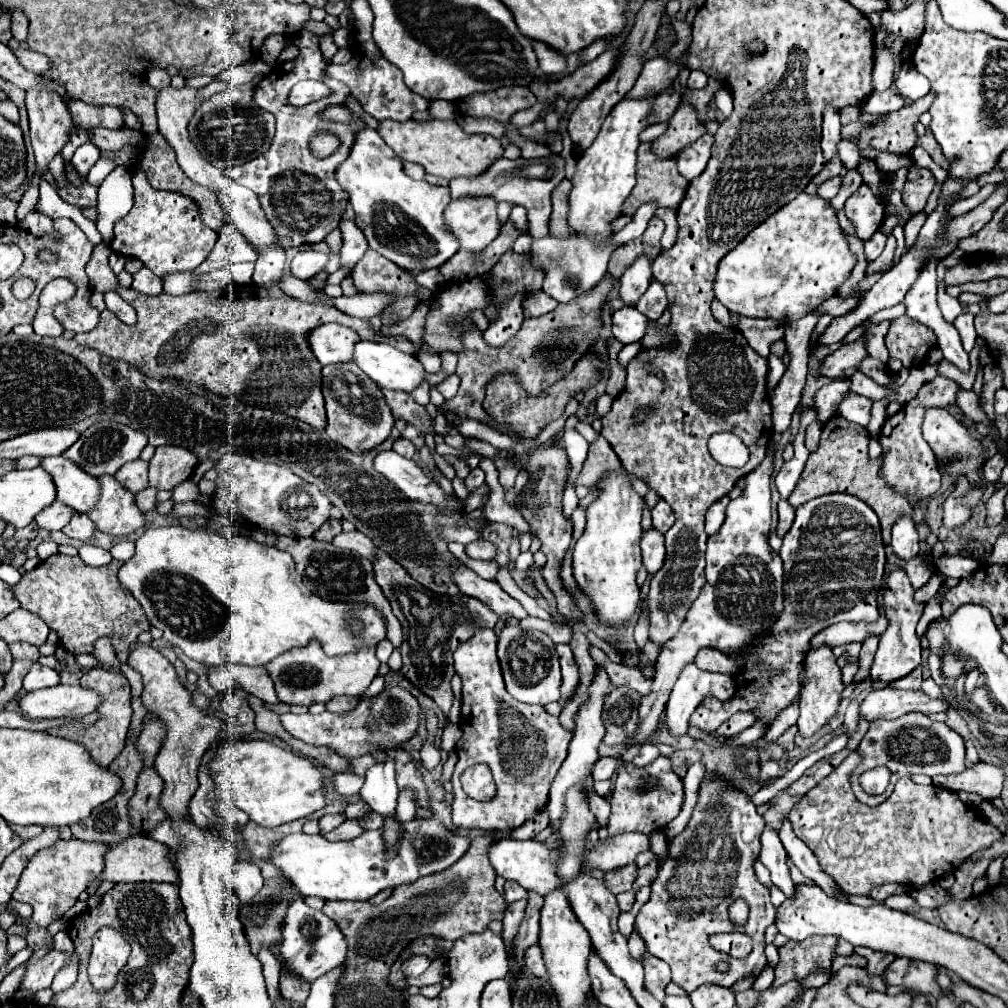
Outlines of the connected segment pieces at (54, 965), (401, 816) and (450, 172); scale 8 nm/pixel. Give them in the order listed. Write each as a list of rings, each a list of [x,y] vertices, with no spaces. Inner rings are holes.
[[[49,950],[43,958],[39,960],[31,960],[25,968],[25,976],[19,984],[21,990],[29,990],[29,992],[39,992],[43,988],[49,988],[55,974],[63,968],[63,962],[67,962],[69,956],[57,950]]]
[[[403,790],[399,792],[397,799],[397,808],[395,808],[395,818],[399,822],[407,822],[407,820],[413,820],[415,818],[415,808],[417,808],[417,802],[413,798],[413,792],[411,790]]]
[[[383,120],[379,124],[381,138],[395,150],[401,160],[421,164],[427,174],[453,180],[453,178],[475,178],[481,176],[499,156],[503,156],[501,140],[493,136],[481,134],[467,134],[455,120],[429,120],[429,122],[415,122],[407,120],[403,124],[393,120]]]

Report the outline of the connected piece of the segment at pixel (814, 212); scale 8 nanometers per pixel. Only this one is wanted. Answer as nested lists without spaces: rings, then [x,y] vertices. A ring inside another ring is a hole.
[[[803,192],[803,196],[791,200],[787,208],[779,208],[779,212],[771,214],[751,232],[751,236],[747,236],[747,240],[743,240],[743,244],[739,244],[739,248],[731,250],[719,262],[715,296],[735,314],[747,318],[773,318],[781,320],[781,324],[789,324],[815,312],[827,298],[835,296],[849,278],[853,266],[855,256],[851,256],[847,242],[843,240],[843,230],[839,228],[835,212],[827,208],[827,200]]]

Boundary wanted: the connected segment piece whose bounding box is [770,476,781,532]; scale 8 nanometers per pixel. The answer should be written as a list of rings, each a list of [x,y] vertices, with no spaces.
[[[774,476],[771,479],[771,493],[772,493],[772,525],[771,525],[771,532],[776,530],[778,524],[778,512],[777,512],[777,505],[779,504],[779,500],[781,500],[781,496],[779,496],[779,492],[777,492],[777,488],[775,488],[774,484]]]

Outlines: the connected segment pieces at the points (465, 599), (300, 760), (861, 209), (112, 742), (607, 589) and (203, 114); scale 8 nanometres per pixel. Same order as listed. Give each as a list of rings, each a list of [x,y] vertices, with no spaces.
[[[375,550],[375,580],[381,586],[385,598],[389,600],[393,614],[403,626],[403,644],[401,644],[401,676],[405,676],[415,688],[419,688],[423,694],[435,700],[435,704],[443,710],[445,716],[449,716],[449,708],[453,702],[451,692],[451,678],[455,674],[453,670],[453,652],[455,648],[469,640],[473,632],[479,628],[495,628],[497,614],[489,612],[487,604],[483,604],[477,598],[465,596],[465,594],[435,594],[423,588],[417,580],[413,580],[405,568],[395,562],[389,554],[383,550]]]
[[[229,740],[229,744],[223,742],[219,748],[215,748],[211,756],[211,778],[217,784],[219,798],[229,800],[237,808],[241,808],[253,822],[267,828],[307,818],[309,814],[327,806],[323,794],[323,772],[309,758],[287,752],[265,740]]]
[[[863,182],[857,192],[845,202],[845,216],[853,222],[856,235],[861,240],[867,242],[879,228],[879,224],[885,218],[881,198]]]
[[[93,668],[93,670],[87,670],[83,674],[81,686],[93,688],[93,690],[97,690],[103,696],[103,704],[97,710],[101,714],[101,720],[97,724],[93,724],[93,726],[85,726],[85,724],[79,724],[79,722],[65,724],[65,726],[59,726],[59,728],[51,728],[49,734],[55,734],[55,736],[61,736],[61,738],[69,738],[69,740],[81,742],[89,750],[89,754],[93,756],[93,760],[97,764],[109,766],[115,760],[115,756],[123,750],[125,736],[127,736],[127,730],[129,730],[129,722],[131,722],[131,714],[133,714],[133,710],[131,710],[129,682],[127,682],[127,678],[121,672]]]
[[[621,470],[603,476],[595,488],[599,496],[587,508],[587,526],[573,548],[573,574],[581,590],[593,600],[603,622],[621,628],[635,614],[641,600],[635,582],[641,564],[641,514],[643,498],[633,490],[629,476]]]
[[[253,84],[231,86],[211,96],[211,100],[205,100],[195,110],[195,116],[189,122],[189,136],[193,144],[199,148],[201,156],[221,170],[259,158],[263,152],[269,150],[273,142],[275,116],[267,110],[261,110],[255,104],[253,94],[255,94]]]

